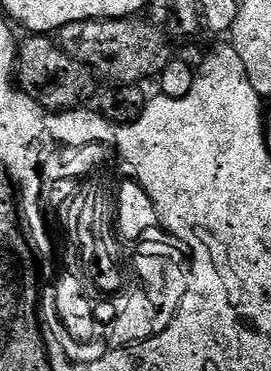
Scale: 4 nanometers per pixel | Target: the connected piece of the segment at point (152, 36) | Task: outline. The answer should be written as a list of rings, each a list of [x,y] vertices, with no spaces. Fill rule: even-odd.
[[[141,17],[69,23],[56,32],[55,38],[72,59],[80,59],[90,71],[98,76],[106,75],[109,78],[106,80],[117,85],[144,84],[145,75],[160,76],[165,66],[175,58],[166,33]]]

